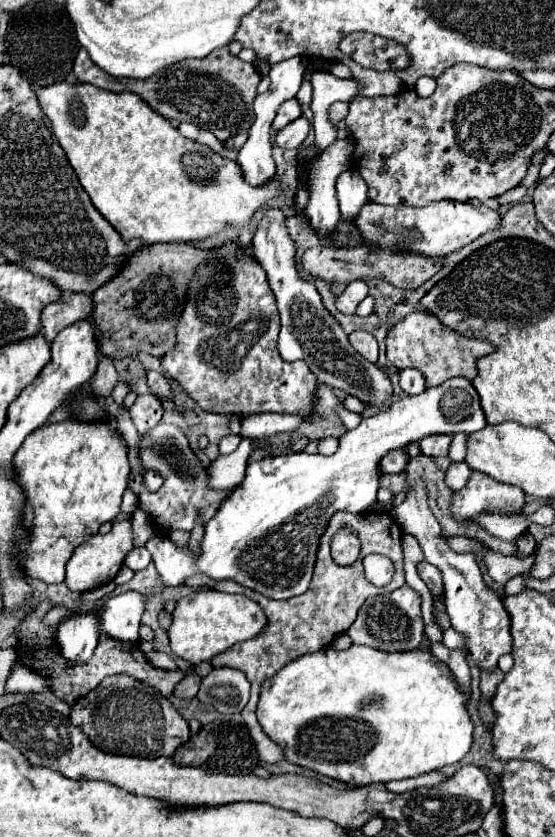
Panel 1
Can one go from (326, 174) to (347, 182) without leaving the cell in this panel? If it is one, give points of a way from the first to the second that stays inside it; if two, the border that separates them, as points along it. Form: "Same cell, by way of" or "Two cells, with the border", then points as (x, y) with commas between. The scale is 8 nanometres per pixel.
Two cells, with the border (341, 218), (339, 210), (339, 201), (336, 197), (336, 181), (337, 178), (343, 172), (346, 172), (349, 168), (352, 167)

